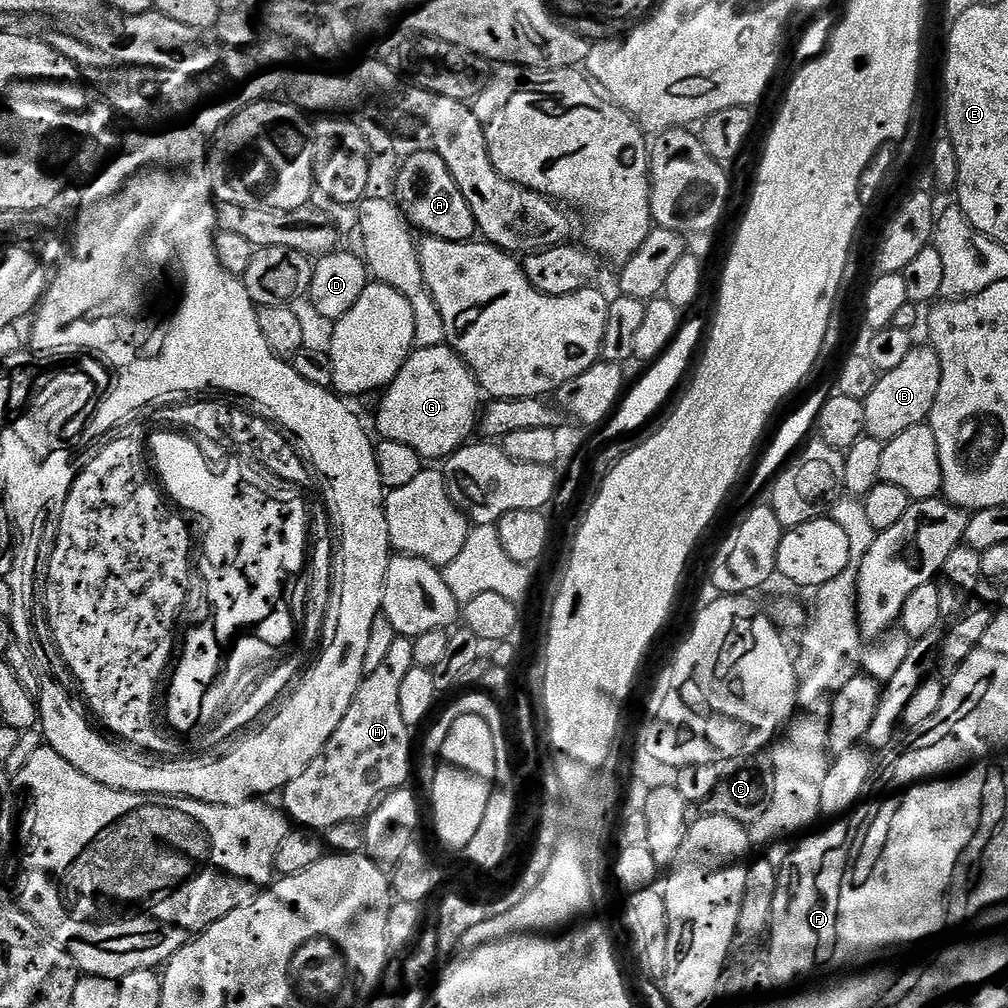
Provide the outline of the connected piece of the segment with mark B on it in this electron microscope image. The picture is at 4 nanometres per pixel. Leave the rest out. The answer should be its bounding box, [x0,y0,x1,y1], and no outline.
[863,346,942,442]

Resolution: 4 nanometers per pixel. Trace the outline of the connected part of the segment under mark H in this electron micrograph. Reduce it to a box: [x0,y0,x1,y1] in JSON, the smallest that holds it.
[282,636,416,830]

